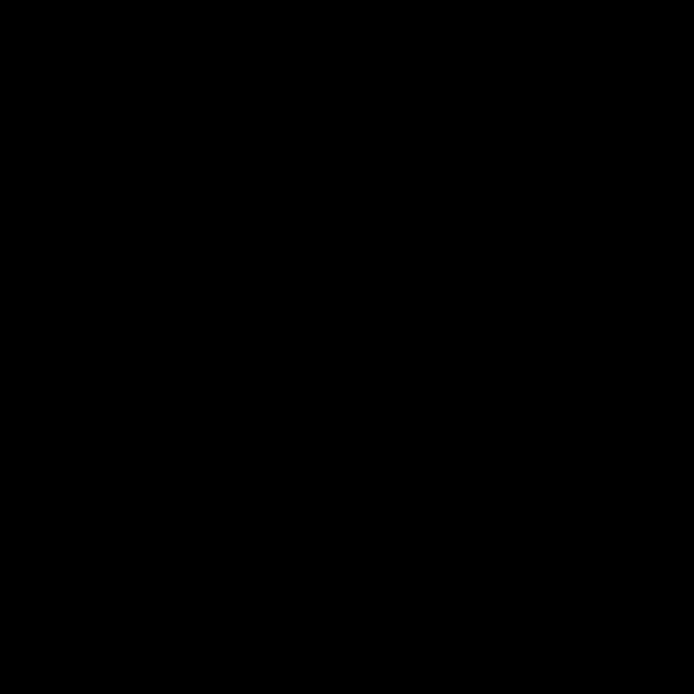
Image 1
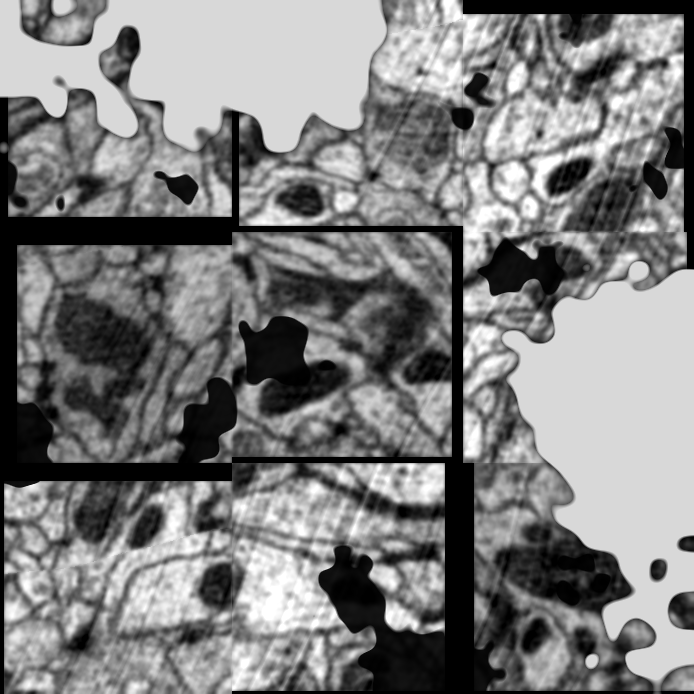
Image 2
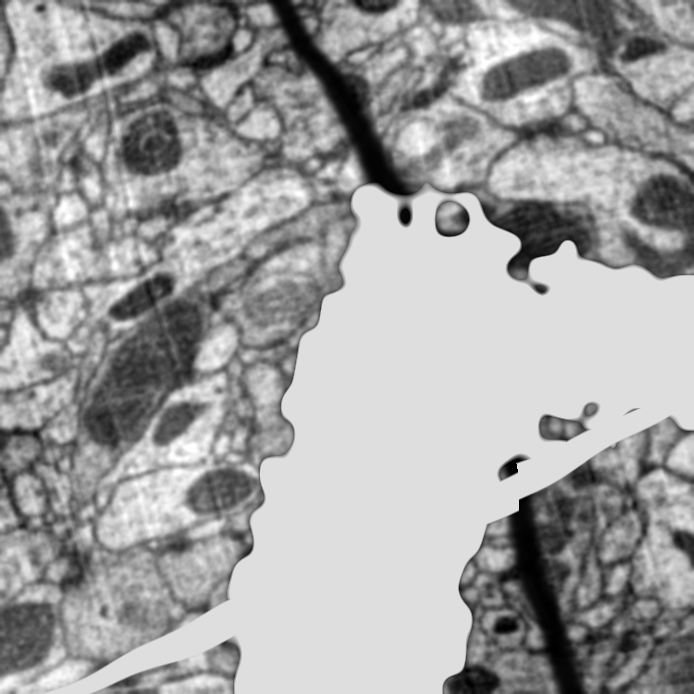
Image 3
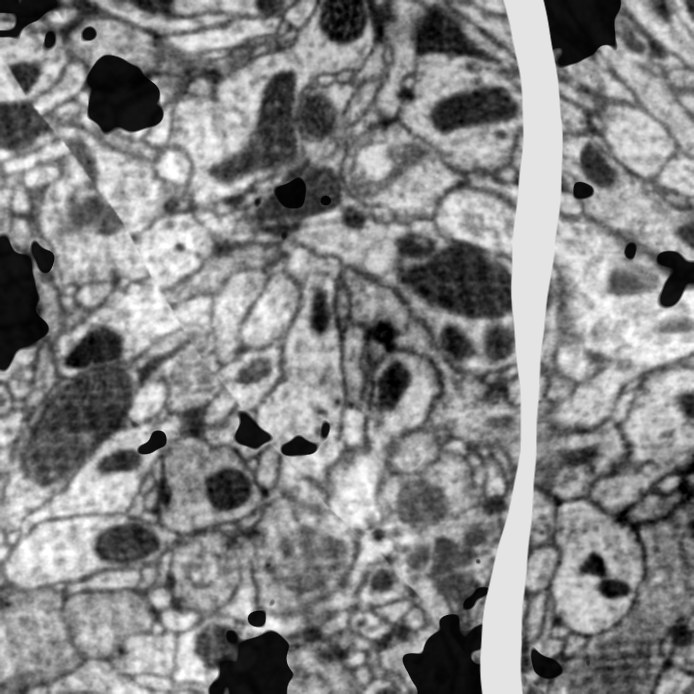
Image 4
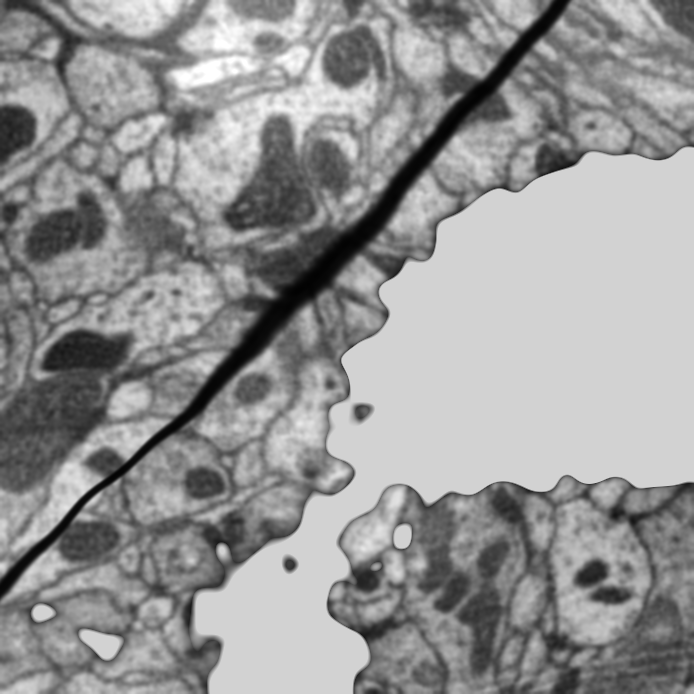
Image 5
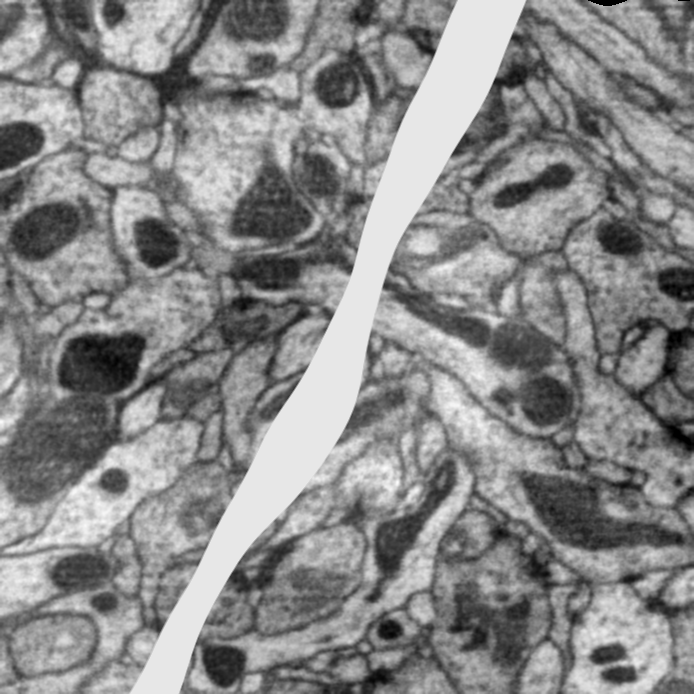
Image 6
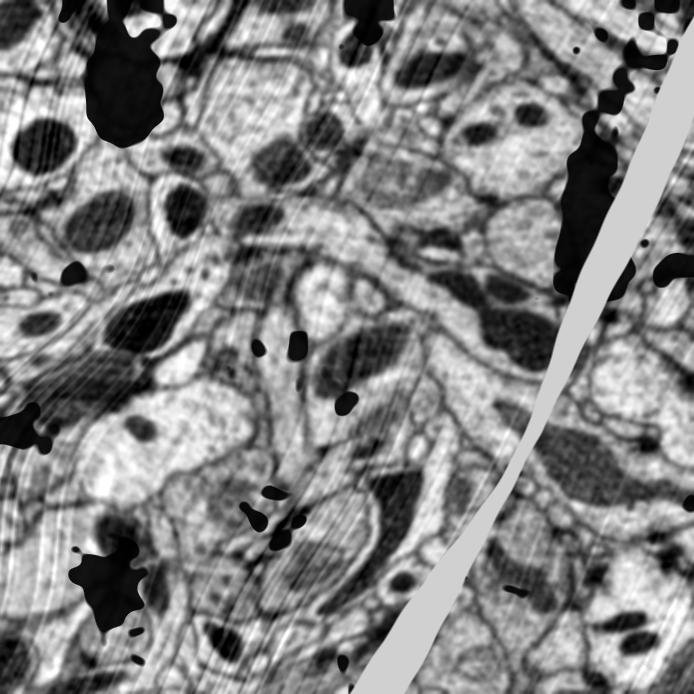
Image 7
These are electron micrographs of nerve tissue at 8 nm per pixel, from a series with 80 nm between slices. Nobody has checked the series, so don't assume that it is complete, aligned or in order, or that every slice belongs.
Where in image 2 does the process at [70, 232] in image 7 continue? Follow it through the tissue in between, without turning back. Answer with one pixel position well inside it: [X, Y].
[597, 19]

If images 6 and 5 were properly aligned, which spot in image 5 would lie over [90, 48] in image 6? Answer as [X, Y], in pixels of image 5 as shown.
[64, 19]

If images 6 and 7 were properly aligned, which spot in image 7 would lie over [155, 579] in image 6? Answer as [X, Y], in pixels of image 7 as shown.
[193, 564]

